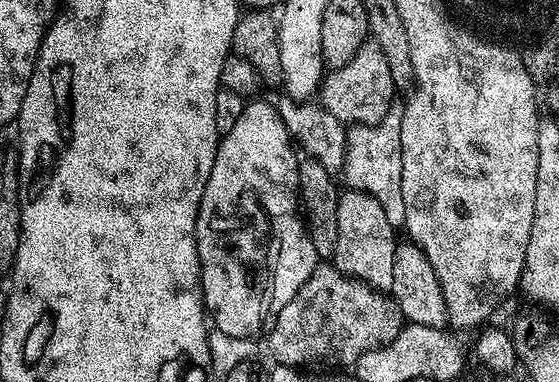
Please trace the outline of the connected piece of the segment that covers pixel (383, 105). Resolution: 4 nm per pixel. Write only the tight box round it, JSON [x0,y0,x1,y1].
[319,38,395,126]

